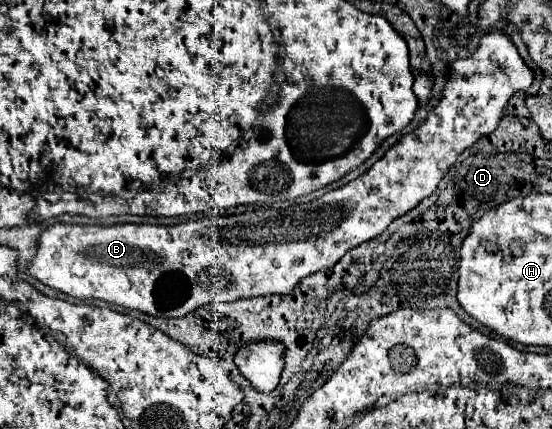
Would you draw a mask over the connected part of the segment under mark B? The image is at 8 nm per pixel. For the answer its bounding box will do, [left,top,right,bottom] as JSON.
[29,30,533,318]

